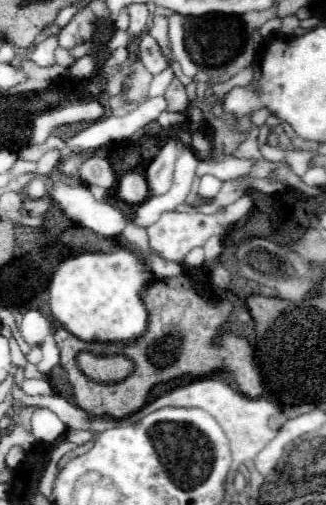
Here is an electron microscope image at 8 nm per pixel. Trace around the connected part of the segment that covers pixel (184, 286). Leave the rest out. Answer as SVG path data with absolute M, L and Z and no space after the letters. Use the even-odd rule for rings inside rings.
M181 274L175 278L165 278L165 280L155 280L147 286L145 290L145 306L149 310L149 326L147 332L131 342L131 344L99 344L99 342L83 342L79 338L75 338L71 332L67 332L65 328L57 328L55 330L55 342L61 350L63 356L63 368L67 370L69 376L69 384L73 386L73 396L79 408L83 408L85 412L93 414L93 416L103 416L109 414L113 418L123 418L129 416L133 412L137 412L143 404L145 404L145 396L149 394L149 390L163 382L163 376L159 376L159 372L169 366L171 362L175 362L179 348L181 348L181 332L179 328L183 328L183 324L193 324L199 314L203 312L203 308L207 304L215 304L211 302L205 294L201 294L195 286L195 282ZM79 352L93 352L93 354L123 354L127 358L131 358L135 362L135 372L131 376L127 376L123 382L117 384L99 384L89 380L75 362L75 356Z

